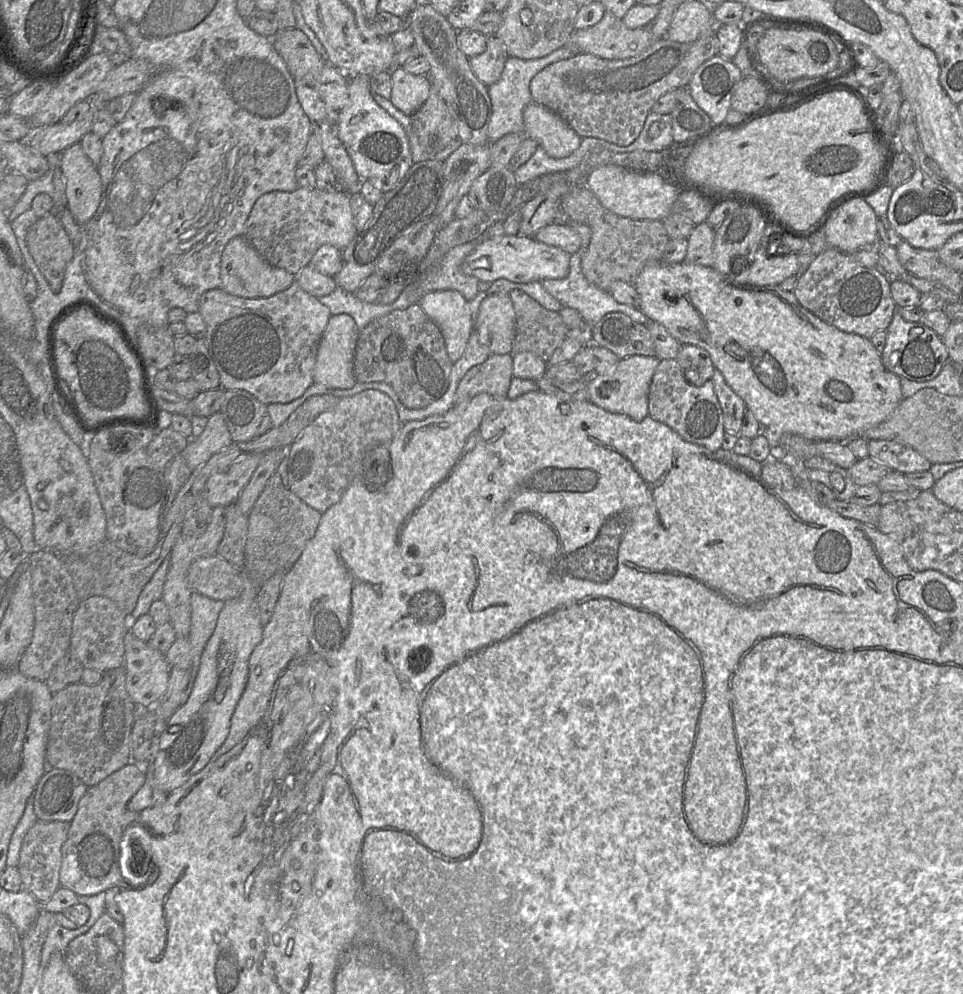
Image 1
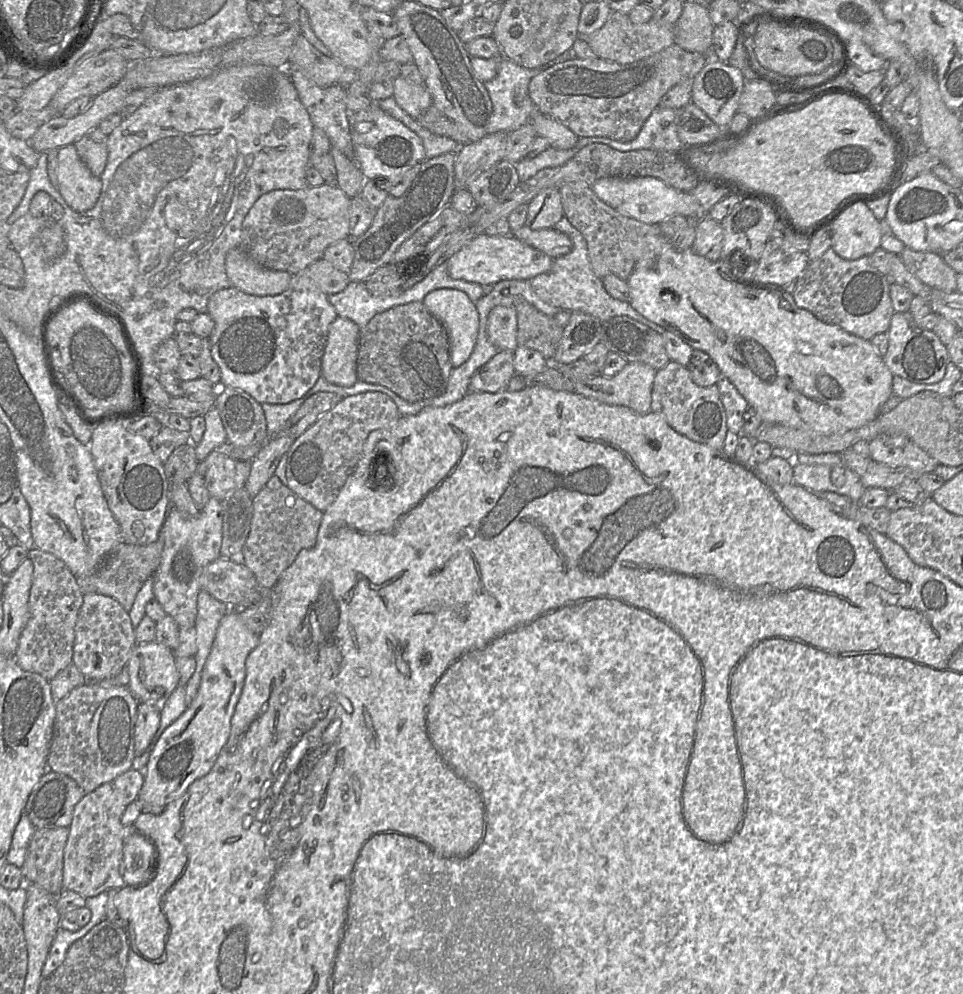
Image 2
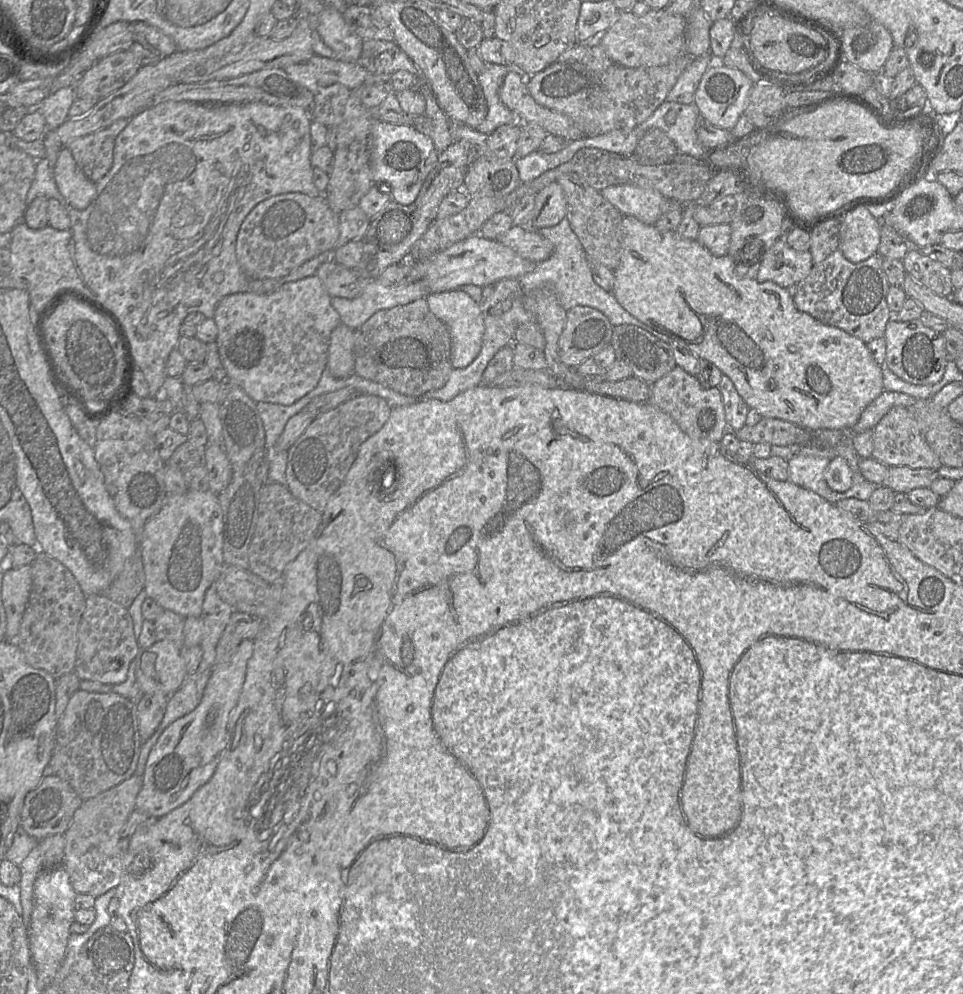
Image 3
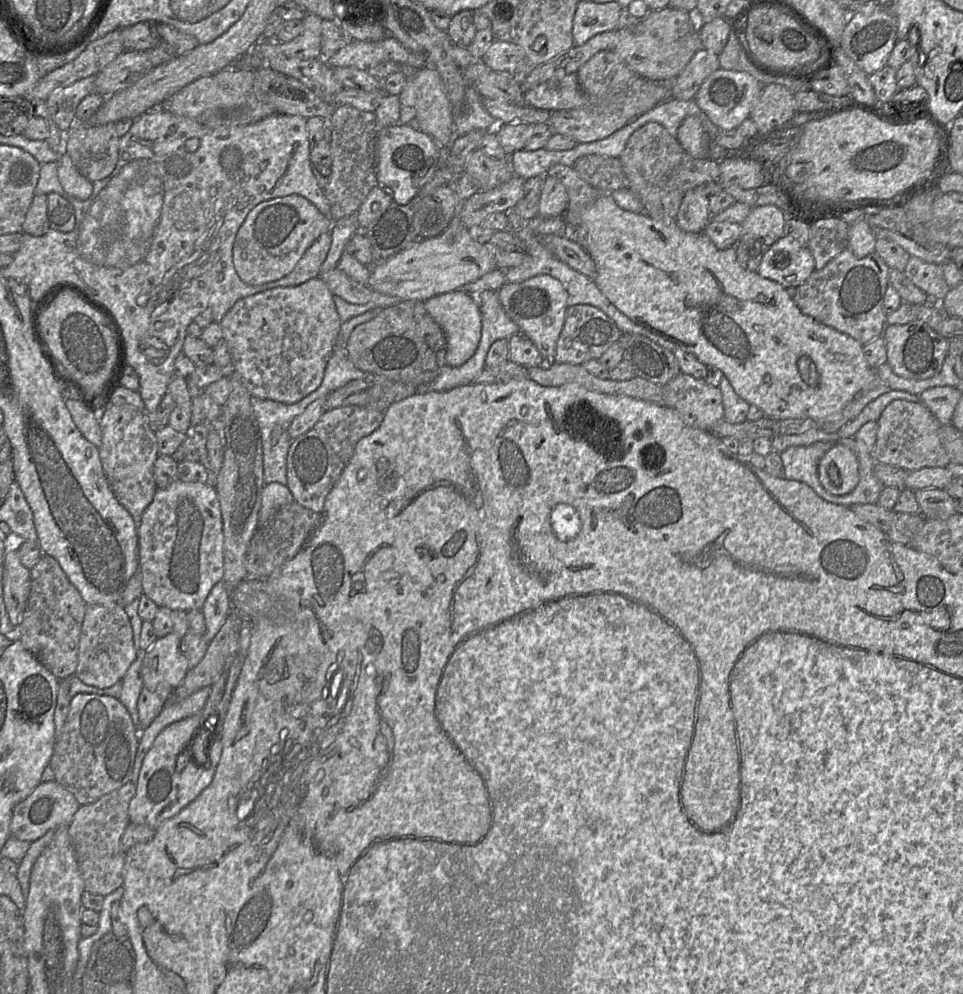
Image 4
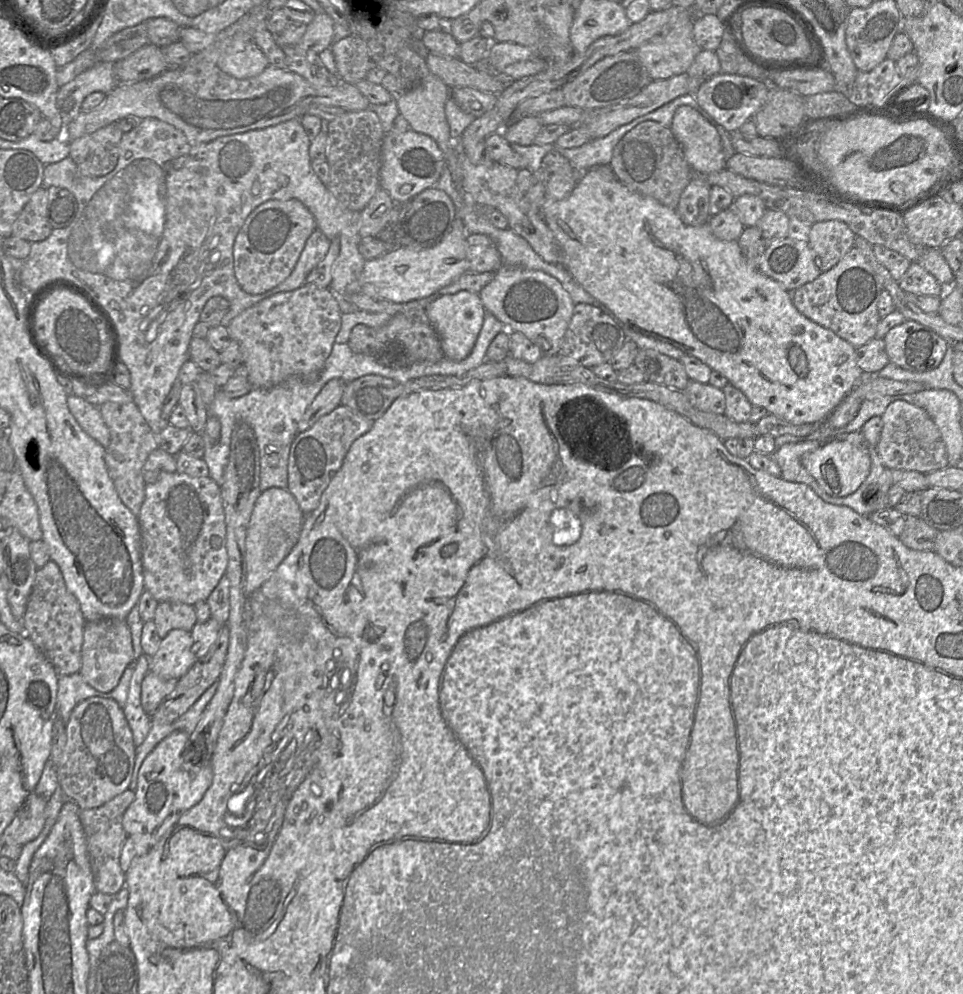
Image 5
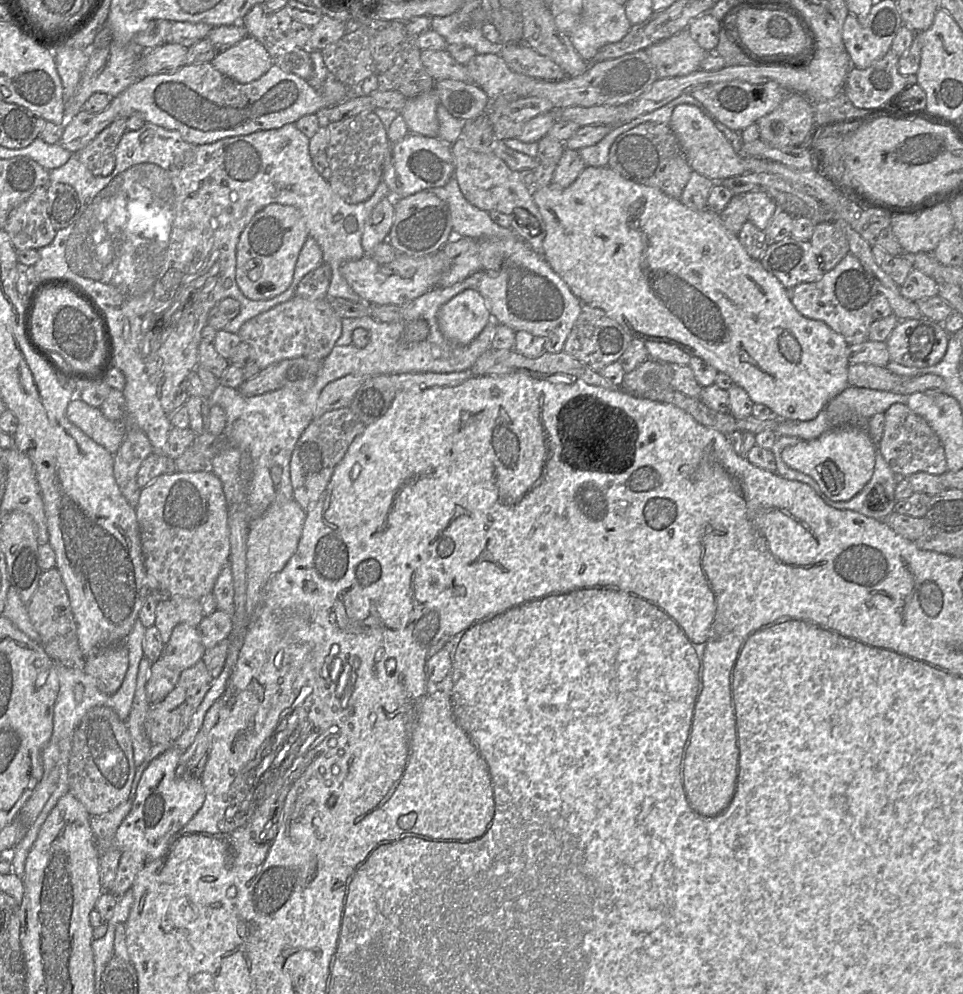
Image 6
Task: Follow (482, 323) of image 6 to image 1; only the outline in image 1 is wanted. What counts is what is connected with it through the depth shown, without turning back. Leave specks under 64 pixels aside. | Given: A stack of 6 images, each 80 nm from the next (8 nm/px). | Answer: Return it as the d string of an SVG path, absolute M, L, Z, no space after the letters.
M439 290L424 295L419 303L440 328L450 360L456 362L464 353L473 330L469 302L455 290Z

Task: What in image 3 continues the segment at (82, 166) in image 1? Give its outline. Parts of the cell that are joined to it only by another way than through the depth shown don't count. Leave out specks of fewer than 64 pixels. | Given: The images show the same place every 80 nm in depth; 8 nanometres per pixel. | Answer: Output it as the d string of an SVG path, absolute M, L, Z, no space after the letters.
M63 147L53 169L58 190L70 206L84 210L96 194L96 184L77 166L71 151Z

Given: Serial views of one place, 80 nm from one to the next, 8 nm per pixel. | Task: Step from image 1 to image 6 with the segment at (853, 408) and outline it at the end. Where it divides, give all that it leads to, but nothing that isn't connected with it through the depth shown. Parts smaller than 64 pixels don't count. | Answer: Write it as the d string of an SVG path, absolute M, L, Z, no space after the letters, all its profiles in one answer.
M585 167L573 184L566 188L552 185L532 190L532 197L545 222L543 257L550 267L567 283L583 304L602 309L608 317L622 325L633 338L664 342L703 359L719 372L728 374L733 383L742 387L754 403L768 406L779 420L808 421L815 418L827 403L848 384L848 346L845 338L825 322L803 316L787 296L787 289L761 264L751 258L739 242L737 234L723 225L719 213L710 209L692 210L664 194L660 189L632 182L605 167Z

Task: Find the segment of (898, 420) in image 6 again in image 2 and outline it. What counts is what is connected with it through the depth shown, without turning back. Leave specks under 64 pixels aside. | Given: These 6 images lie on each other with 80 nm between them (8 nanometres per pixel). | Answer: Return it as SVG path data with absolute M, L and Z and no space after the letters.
M880 434L869 441L870 458L891 467L907 467L918 475L934 472L938 461L905 436Z

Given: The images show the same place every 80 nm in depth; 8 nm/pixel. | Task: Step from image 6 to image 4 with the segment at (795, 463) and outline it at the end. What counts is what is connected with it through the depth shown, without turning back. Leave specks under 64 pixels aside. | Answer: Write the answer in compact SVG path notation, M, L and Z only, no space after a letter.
M835 443L819 460L818 478L831 495L847 495L859 483L859 461L852 449Z

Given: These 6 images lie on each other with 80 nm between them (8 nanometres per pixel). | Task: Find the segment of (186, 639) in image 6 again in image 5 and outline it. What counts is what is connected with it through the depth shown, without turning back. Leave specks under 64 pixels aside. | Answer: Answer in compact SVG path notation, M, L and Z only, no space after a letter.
M171 630L161 639L157 652L150 657L150 672L167 680L180 679L198 659L192 651L193 643L190 632Z

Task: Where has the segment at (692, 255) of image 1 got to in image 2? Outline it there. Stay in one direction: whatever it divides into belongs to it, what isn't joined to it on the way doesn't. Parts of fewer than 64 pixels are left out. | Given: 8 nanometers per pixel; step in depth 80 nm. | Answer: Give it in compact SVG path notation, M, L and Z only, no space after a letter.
M708 214L691 221L695 227L695 240L691 249L710 261L718 261L724 238L721 223L711 219Z

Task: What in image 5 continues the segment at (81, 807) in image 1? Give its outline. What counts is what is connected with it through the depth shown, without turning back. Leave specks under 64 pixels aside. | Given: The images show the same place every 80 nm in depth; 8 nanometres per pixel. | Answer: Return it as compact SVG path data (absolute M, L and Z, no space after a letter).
M127 789L102 806L80 810L80 822L85 834L95 889L98 892L115 895L125 886L125 873L120 866L120 855L128 835L123 829L122 819L134 801L135 793L136 791Z

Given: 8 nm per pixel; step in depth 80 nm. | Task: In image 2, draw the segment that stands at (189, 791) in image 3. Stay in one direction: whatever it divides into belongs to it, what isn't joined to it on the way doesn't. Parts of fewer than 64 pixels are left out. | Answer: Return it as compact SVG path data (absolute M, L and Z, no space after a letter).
M230 609L217 628L195 698L162 732L149 752L139 800L166 807L184 794L193 781L211 770L229 738L231 719L246 677L246 658L258 642L259 635L247 628L238 611Z

